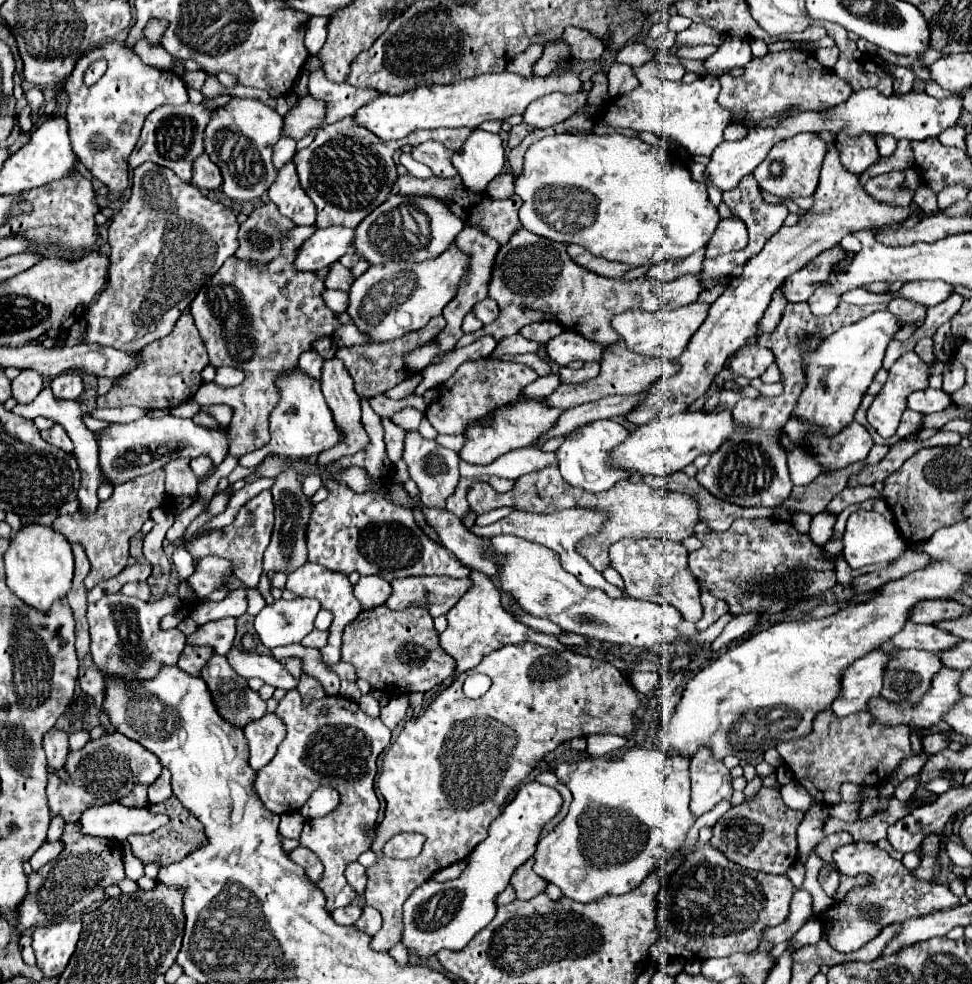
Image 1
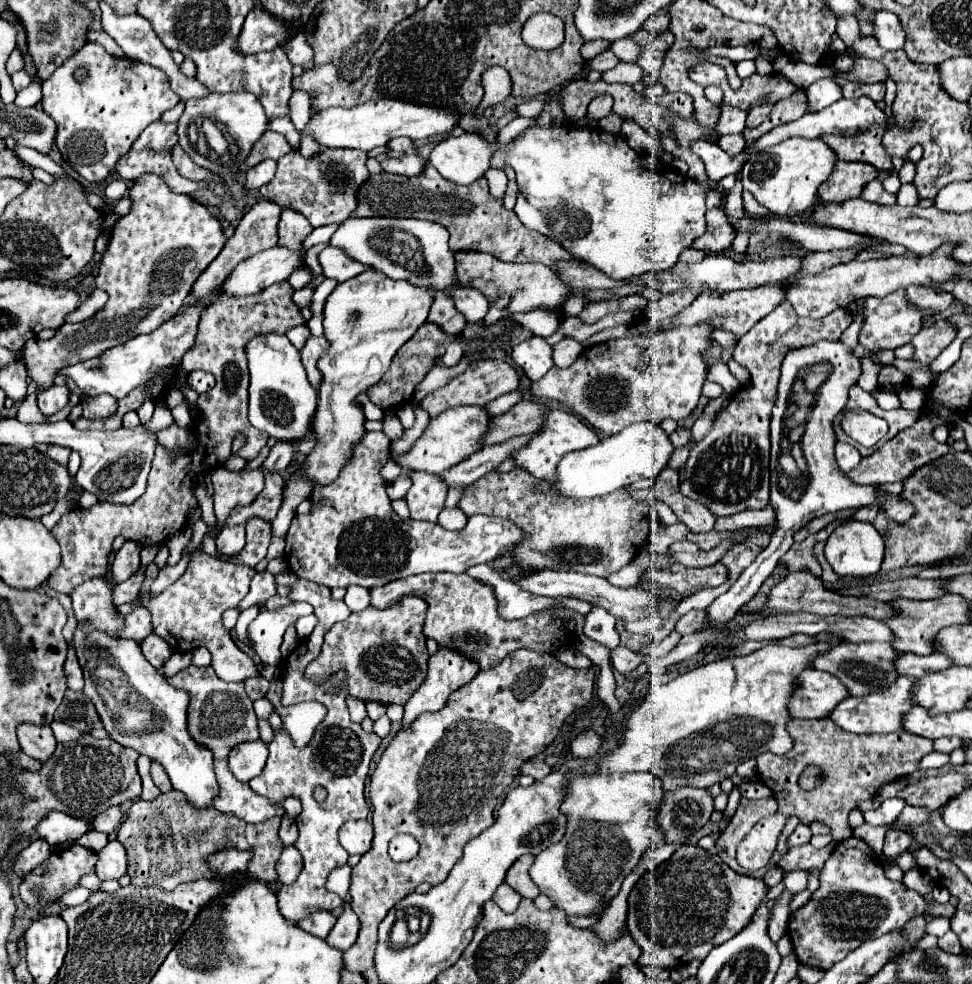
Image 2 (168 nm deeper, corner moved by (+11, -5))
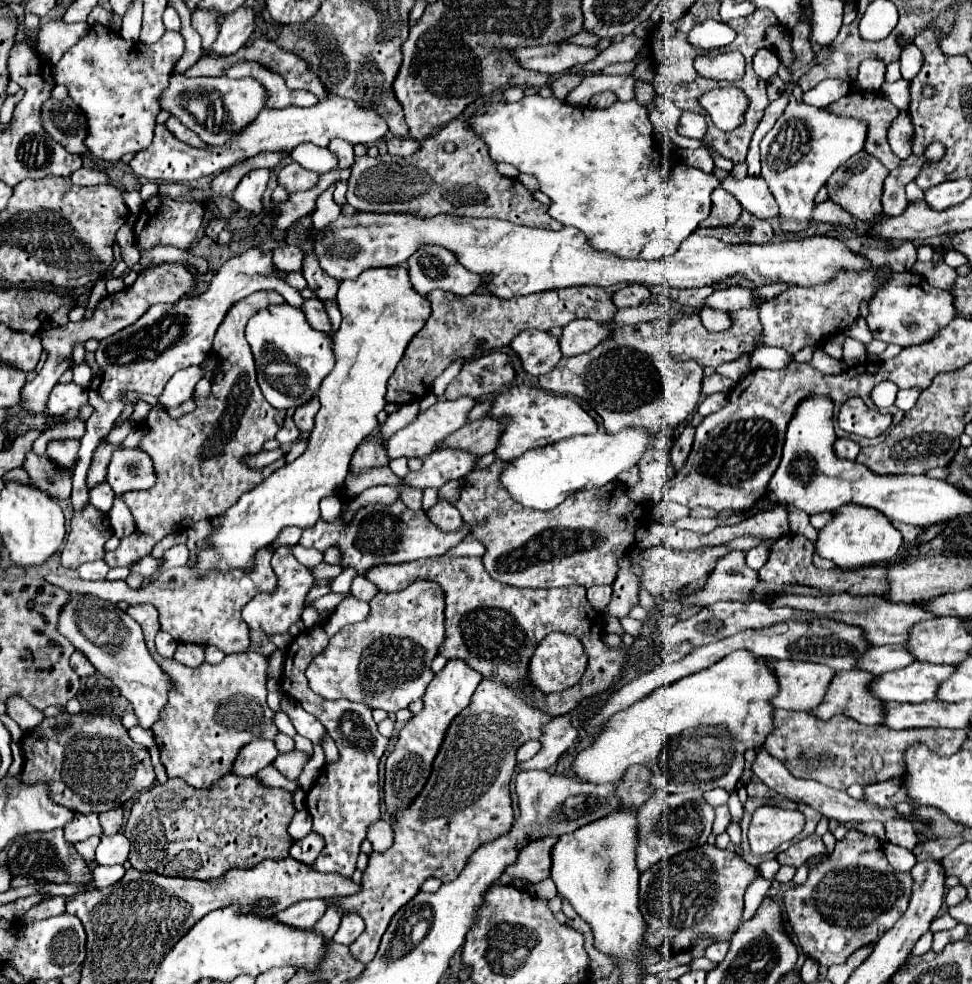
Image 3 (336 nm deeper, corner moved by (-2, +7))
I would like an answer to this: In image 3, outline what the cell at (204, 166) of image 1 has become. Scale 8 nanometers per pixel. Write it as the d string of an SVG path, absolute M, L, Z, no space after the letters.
M171 117L171 119L167 121L167 129L171 129L179 141L183 141L183 143L195 147L195 149L203 149L203 147L205 147L205 143L203 143L191 129L187 129L179 119L175 119L175 117Z

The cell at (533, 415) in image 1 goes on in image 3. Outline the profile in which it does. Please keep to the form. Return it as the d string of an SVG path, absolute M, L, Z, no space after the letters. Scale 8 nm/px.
M459 397L455 401L437 401L433 407L429 407L425 413L419 413L415 417L413 423L409 423L407 427L399 429L391 439L389 439L389 445L387 445L387 451L391 455L391 459L397 459L397 457L419 457L419 459L425 459L427 455L435 453L441 443L451 435L455 433L459 427L463 427L469 419L469 411L475 407L475 399L473 397Z

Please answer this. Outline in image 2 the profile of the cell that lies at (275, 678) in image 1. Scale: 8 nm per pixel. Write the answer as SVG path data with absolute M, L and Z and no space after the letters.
M198 549L190 555L190 563L176 583L172 583L158 595L154 595L152 591L144 591L136 599L136 603L150 611L156 635L164 639L174 637L176 641L189 643L187 651L193 651L196 647L206 647L211 653L212 669L220 679L246 681L258 675L256 665L244 651L236 647L236 643L230 637L230 631L224 629L222 613L226 609L236 607L246 597L250 589L250 579L254 575L256 575L254 567L240 567L238 563L210 557Z

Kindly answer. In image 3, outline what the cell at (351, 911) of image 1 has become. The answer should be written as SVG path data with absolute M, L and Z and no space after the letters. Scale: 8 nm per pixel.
M313 899L313 901L299 901L295 907L275 913L275 917L299 929L313 929L325 911L327 911L327 903L323 899Z

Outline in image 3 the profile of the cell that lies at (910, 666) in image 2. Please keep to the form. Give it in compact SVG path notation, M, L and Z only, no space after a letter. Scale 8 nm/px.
M883 645L883 647L871 647L863 659L859 659L859 669L869 673L887 673L903 669L911 663L915 663L915 655L907 651L905 645Z

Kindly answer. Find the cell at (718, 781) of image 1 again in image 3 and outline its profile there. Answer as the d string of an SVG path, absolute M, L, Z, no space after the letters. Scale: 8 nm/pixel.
M701 789L689 793L671 795L665 791L655 791L655 795L639 809L639 847L637 847L637 869L643 873L647 867L659 859L669 859L679 851L707 843L715 821L715 809L703 799Z

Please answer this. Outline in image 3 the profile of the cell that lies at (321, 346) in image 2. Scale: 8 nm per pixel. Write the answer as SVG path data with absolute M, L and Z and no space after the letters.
M315 299L305 301L303 313L305 313L309 325L315 327L317 331L323 331L323 333L329 333L331 331L331 321L329 321L329 317L327 317L321 301L315 301Z

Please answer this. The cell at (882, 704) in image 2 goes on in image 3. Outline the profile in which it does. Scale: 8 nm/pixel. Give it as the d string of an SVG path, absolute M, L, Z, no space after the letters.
M839 671L831 681L831 691L827 691L823 703L811 713L819 719L841 713L863 725L883 723L885 703L871 693L871 683L877 677L869 671Z

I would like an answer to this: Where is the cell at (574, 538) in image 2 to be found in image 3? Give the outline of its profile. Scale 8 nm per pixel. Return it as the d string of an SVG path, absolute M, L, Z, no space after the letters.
M497 459L485 469L473 469L455 503L465 521L481 525L475 539L487 547L483 555L487 573L495 581L529 589L613 585L619 561L635 545L635 531L649 523L649 509L643 503L633 503L621 481L611 481L595 491L579 491L551 511L527 509L503 487L501 473L505 467L507 461Z

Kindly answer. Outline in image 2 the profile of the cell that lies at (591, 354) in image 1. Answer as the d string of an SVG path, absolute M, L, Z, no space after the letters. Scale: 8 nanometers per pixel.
M532 337L512 349L512 361L526 373L530 381L542 379L552 367L552 347L542 337Z

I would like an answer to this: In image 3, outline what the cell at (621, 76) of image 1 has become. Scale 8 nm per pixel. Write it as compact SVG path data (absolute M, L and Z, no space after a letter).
M605 91L605 93L593 95L591 101L589 101L589 105L595 107L595 109L607 109L607 107L611 107L615 101L617 101L617 95L611 93L611 91Z

